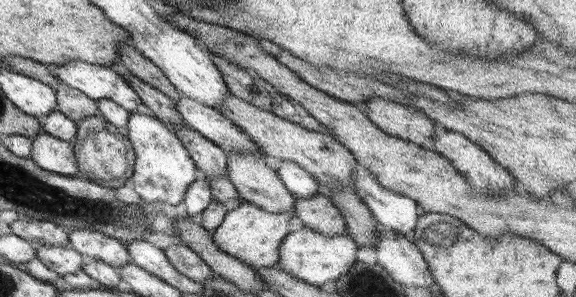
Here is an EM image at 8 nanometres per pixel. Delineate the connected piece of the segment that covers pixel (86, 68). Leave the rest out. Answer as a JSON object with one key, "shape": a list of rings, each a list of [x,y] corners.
{"shape":[[[74,59],[66,64],[54,65],[51,70],[62,84],[83,92],[97,102],[112,100],[130,112],[136,112],[143,103],[138,92],[110,67]]]}

